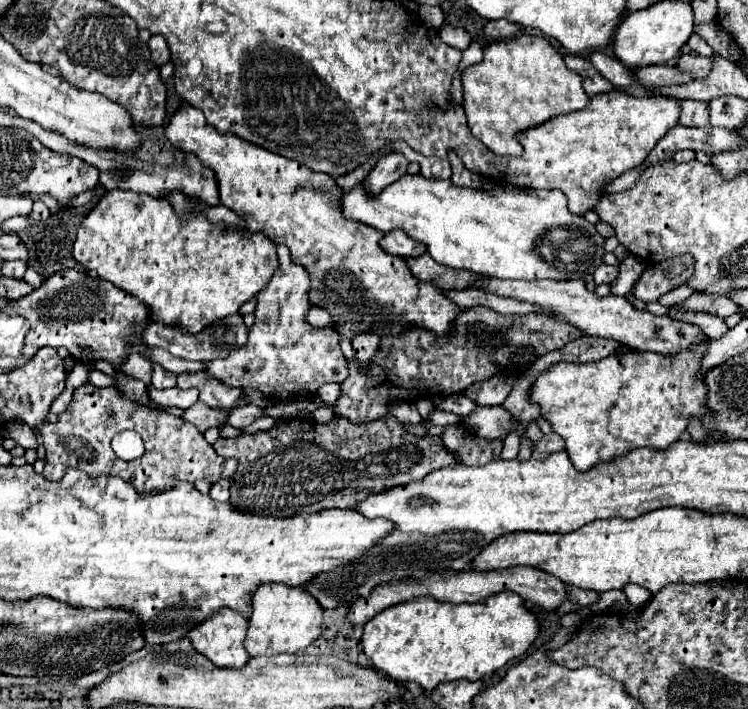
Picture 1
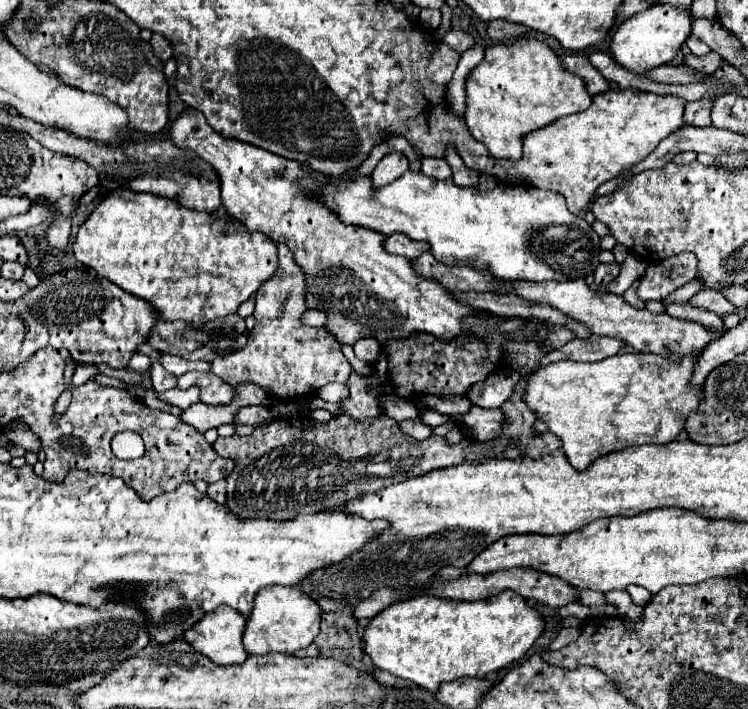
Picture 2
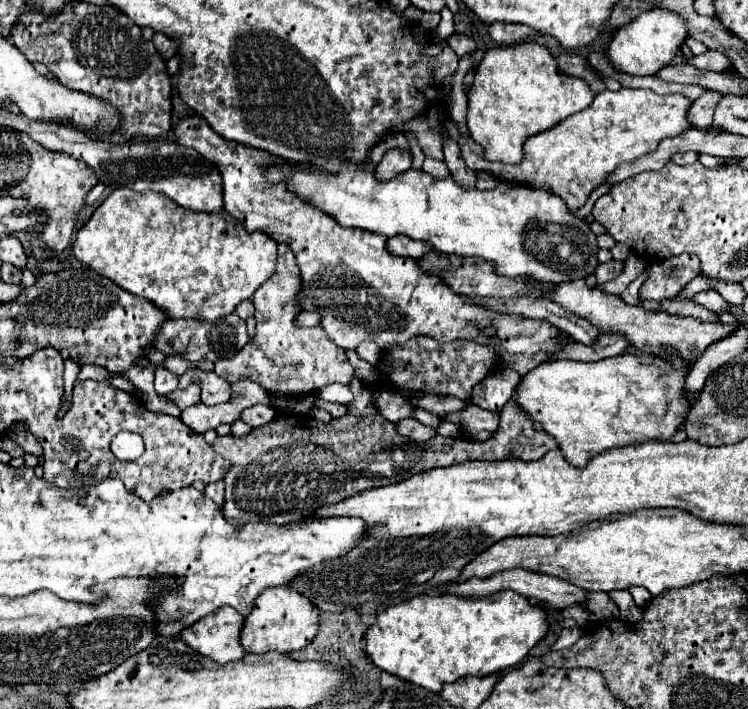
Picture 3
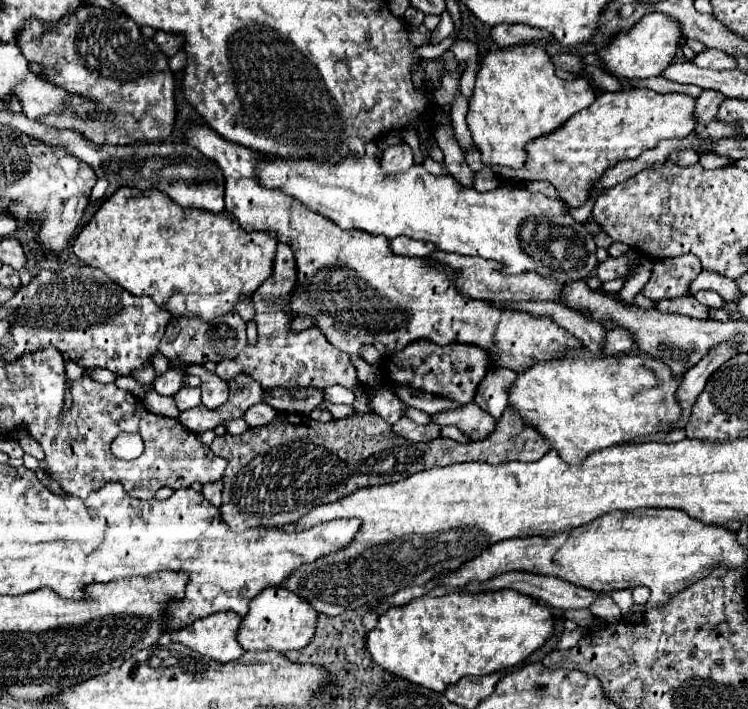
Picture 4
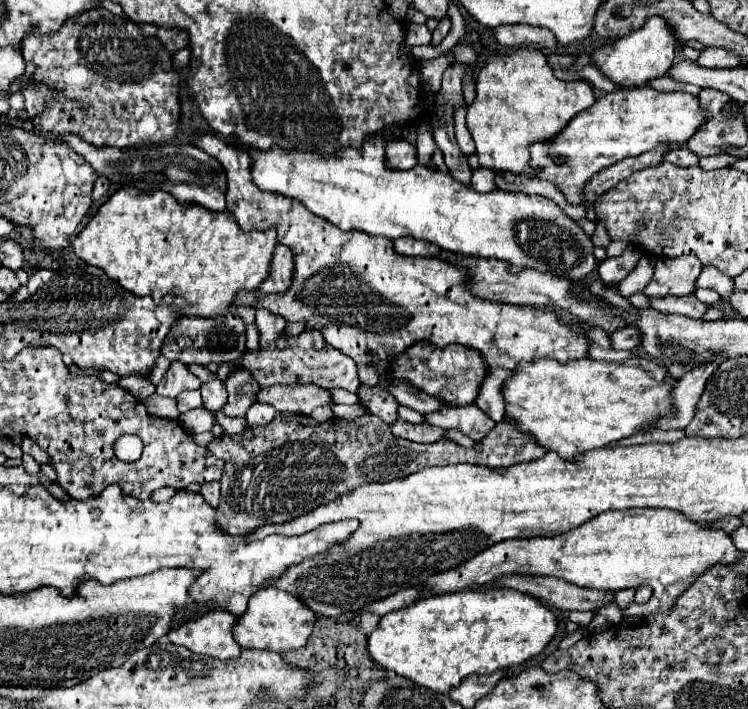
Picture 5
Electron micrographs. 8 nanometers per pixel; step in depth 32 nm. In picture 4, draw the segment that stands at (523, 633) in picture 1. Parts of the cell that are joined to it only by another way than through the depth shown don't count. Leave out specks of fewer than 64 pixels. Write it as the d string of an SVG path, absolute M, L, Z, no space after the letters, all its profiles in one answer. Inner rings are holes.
M494 590L478 594L450 592L440 598L422 596L406 606L390 608L386 614L380 616L378 626L368 632L366 644L372 660L386 672L412 680L414 684L428 690L446 692L446 688L450 684L456 684L462 676L484 676L522 664L530 654L540 650L552 634L554 620L550 608L516 590Z

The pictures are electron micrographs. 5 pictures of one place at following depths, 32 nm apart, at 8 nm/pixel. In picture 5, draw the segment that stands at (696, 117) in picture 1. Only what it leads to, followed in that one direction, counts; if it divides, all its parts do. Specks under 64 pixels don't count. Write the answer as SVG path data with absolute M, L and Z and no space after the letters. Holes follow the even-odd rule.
M702 88L702 92L700 92L700 104L702 104L702 108L708 112L708 114L706 114L706 120L712 118L712 116L716 116L716 114L720 114L722 108L724 108L724 104L728 104L730 100L732 100L732 98L730 98L728 94L720 92L720 90Z

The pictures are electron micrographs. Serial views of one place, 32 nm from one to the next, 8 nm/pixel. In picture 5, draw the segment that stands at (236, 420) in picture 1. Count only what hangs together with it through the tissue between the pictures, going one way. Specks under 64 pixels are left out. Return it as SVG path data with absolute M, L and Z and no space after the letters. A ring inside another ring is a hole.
M252 404L246 412L248 426L266 426L274 418L276 410L268 404Z

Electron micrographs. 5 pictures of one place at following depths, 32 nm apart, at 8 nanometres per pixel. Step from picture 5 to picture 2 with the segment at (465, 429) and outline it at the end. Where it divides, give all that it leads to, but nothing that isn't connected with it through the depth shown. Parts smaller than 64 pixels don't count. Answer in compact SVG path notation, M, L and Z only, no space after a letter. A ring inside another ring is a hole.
M472 406L466 414L462 416L452 416L458 424L466 426L478 442L488 442L496 432L500 432L500 424L504 420L502 410L486 410L480 406Z

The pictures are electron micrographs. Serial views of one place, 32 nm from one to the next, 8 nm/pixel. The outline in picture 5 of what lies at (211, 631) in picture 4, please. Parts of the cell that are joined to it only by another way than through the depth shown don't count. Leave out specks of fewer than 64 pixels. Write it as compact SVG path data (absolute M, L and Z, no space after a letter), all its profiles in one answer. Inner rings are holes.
M212 610L198 618L172 628L168 640L176 646L184 646L194 654L204 654L220 660L230 660L240 656L242 648L232 636L232 626L236 616L228 610Z

